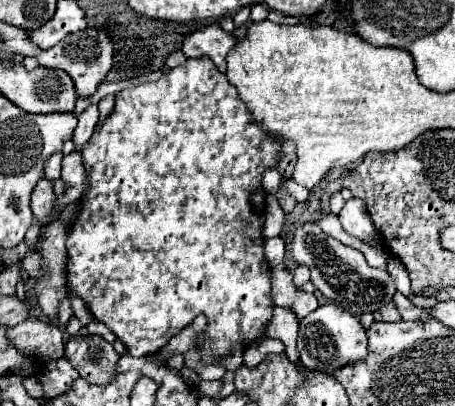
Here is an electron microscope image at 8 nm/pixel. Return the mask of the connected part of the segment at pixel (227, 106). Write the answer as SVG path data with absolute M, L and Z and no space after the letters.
M188 58L182 66L176 66L168 70L160 80L156 82L144 82L134 88L122 90L116 96L114 110L108 118L96 124L92 138L80 148L82 162L88 176L88 190L80 198L78 214L68 226L68 264L66 264L66 280L68 290L76 296L80 296L88 308L88 312L102 324L106 324L112 334L126 346L128 354L132 356L152 356L162 346L168 344L170 338L174 338L180 330L192 324L192 320L198 314L206 314L208 326L202 338L198 340L200 360L202 364L214 364L216 360L228 356L236 344L250 346L258 338L264 336L266 326L272 318L272 298L270 298L270 266L264 256L264 206L256 208L250 200L254 190L262 186L262 174L268 168L276 168L282 158L282 142L274 138L268 130L260 126L248 112L246 104L238 98L238 92L234 86L228 84L226 76L210 62L210 58Z

